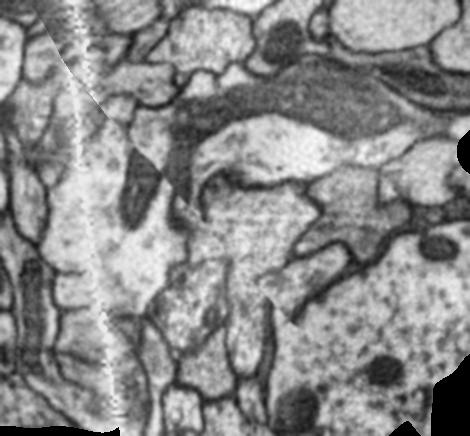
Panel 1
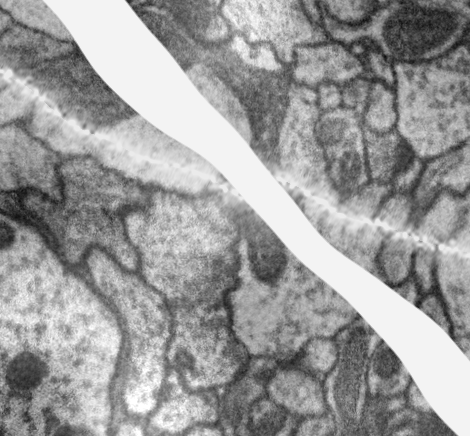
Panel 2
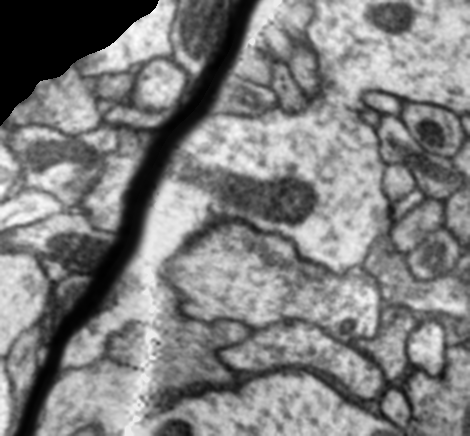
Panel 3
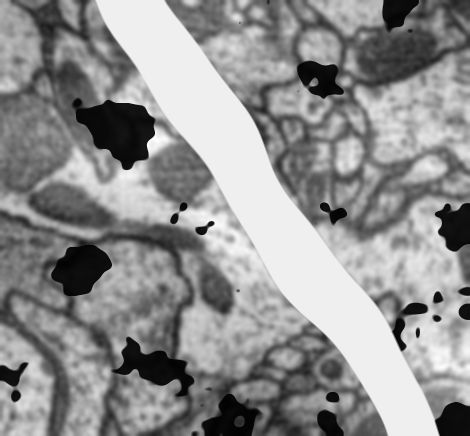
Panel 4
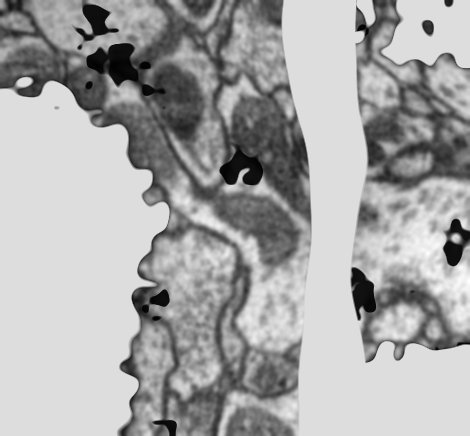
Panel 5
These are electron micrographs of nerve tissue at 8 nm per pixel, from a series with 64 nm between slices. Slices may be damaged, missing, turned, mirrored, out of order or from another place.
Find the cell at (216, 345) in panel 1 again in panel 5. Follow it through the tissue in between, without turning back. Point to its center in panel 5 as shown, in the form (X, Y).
(192, 429)

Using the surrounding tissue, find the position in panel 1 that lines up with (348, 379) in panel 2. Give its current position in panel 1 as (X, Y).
(34, 308)

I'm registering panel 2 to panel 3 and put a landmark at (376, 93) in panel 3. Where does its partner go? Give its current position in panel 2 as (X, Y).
(430, 276)

